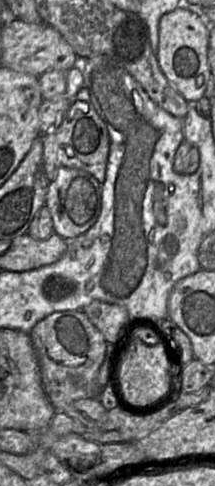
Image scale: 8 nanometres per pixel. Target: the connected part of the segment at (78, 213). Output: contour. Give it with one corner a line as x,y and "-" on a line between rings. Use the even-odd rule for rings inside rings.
60,167
56,172
55,179
49,183
45,205
51,214
54,232
65,240
72,240
85,233
96,223
101,212
102,184
87,171
70,167

